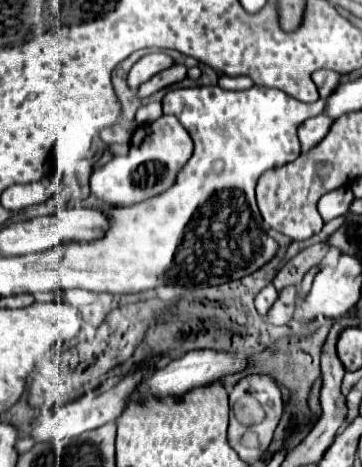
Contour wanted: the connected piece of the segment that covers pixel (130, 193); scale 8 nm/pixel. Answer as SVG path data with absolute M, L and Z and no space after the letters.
M161 116L159 120L139 126L131 138L131 148L125 156L115 156L91 174L91 194L107 204L135 204L165 192L175 182L179 168L191 158L193 140L189 132L175 120L175 116Z

